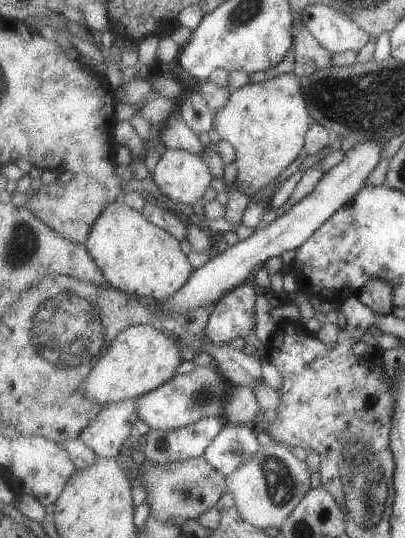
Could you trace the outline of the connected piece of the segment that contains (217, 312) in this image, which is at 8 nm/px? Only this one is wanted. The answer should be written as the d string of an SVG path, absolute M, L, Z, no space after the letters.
M252 281L240 284L215 304L206 326L206 337L210 341L216 345L229 345L233 344L237 337L247 338L249 331L254 330L255 324L257 324L257 318L255 318L257 290L253 288L253 285Z

